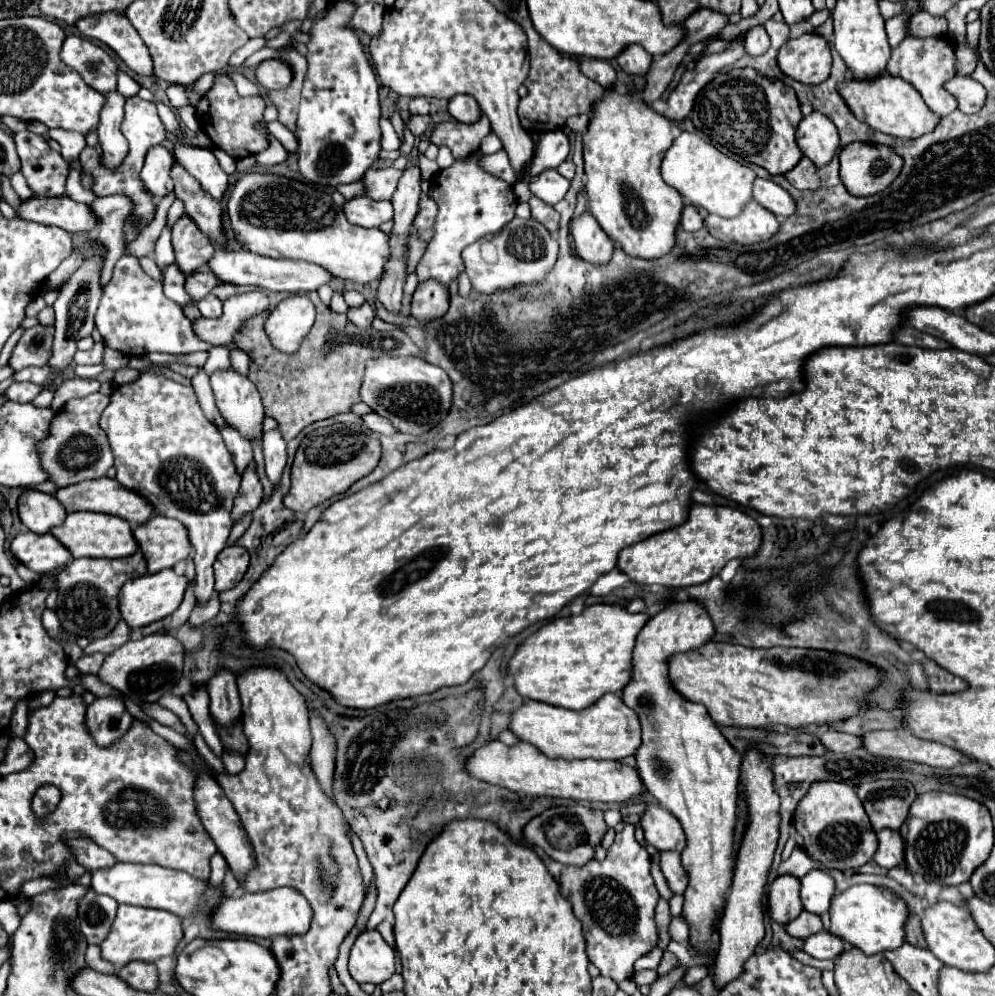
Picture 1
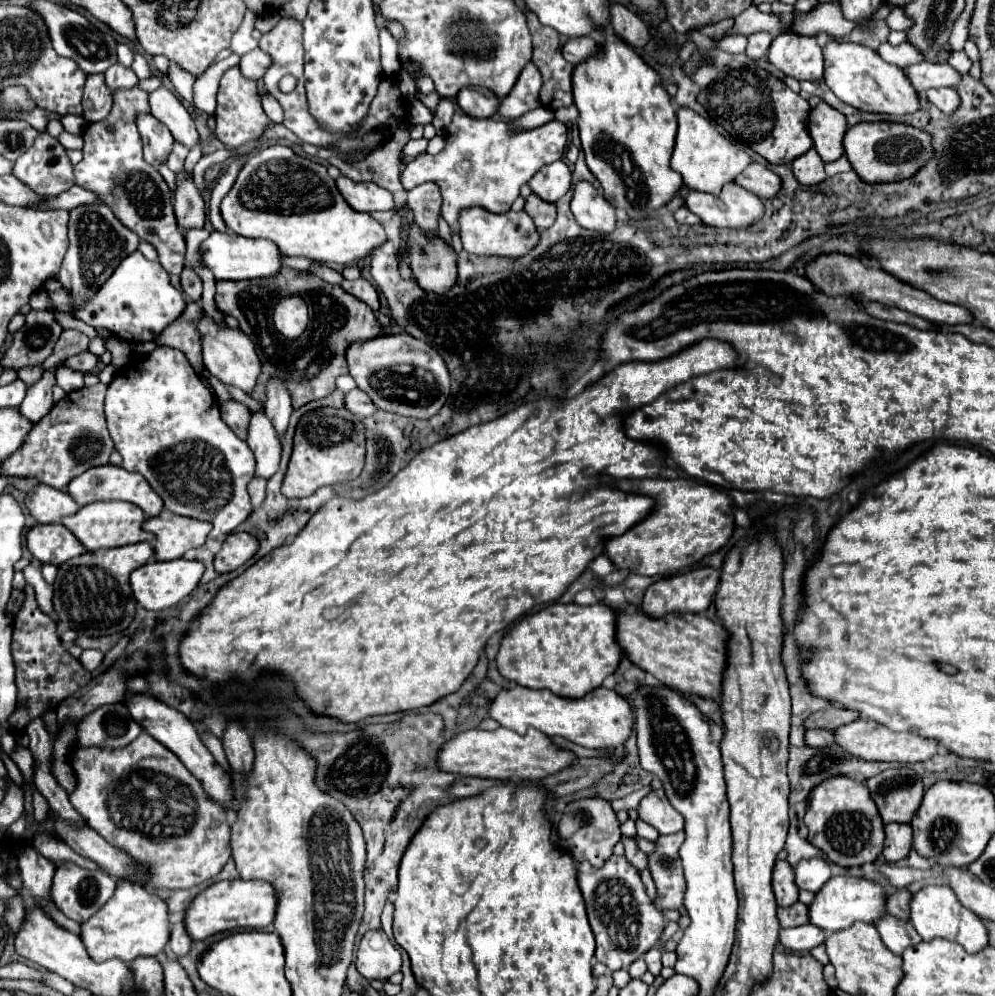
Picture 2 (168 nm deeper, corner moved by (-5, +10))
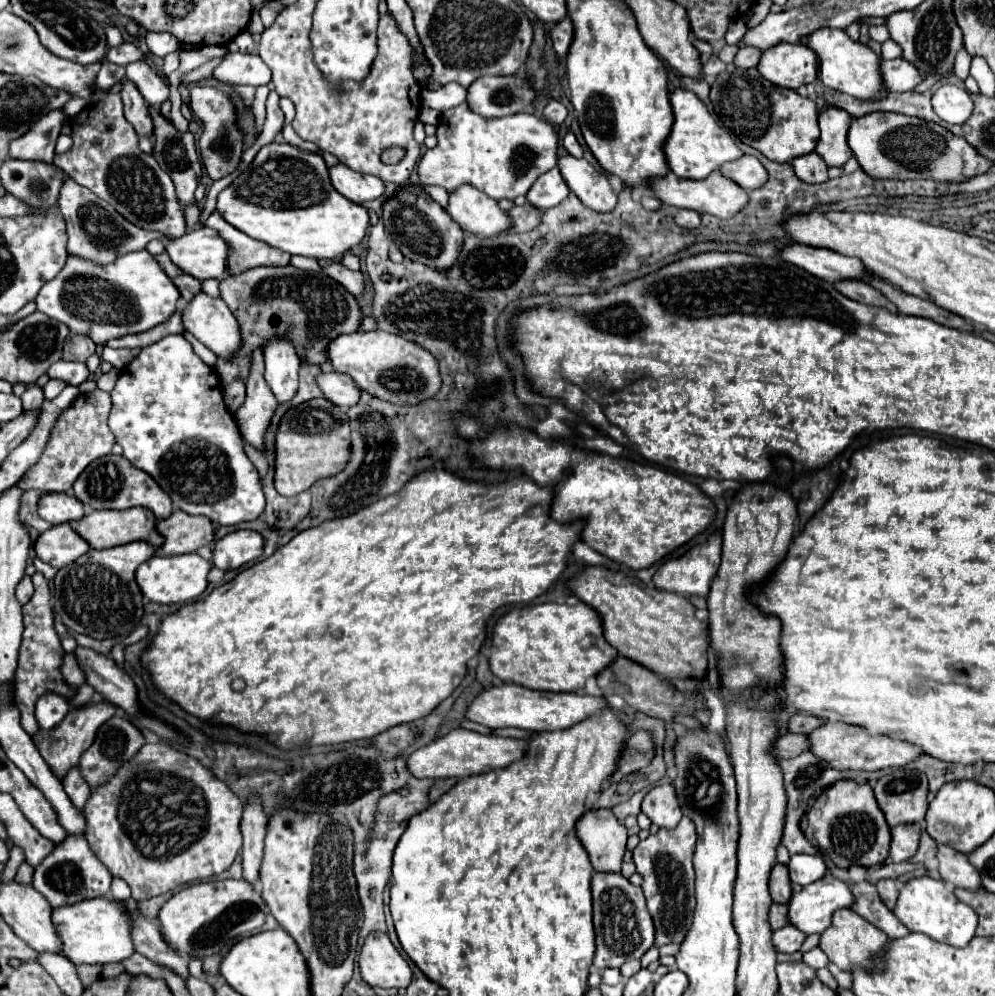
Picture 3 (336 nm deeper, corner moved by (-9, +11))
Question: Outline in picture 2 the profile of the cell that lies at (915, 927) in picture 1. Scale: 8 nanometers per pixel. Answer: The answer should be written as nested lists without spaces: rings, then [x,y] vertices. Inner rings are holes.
[[[898,889],[894,895],[886,897],[886,911],[898,919],[908,921],[908,903],[910,903],[910,893],[908,889]]]

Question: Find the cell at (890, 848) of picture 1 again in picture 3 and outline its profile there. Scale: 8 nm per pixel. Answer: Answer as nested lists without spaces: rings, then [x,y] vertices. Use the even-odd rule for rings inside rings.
[[[902,824],[892,828],[892,844],[890,844],[890,858],[894,862],[906,862],[910,860],[920,842],[922,824]]]

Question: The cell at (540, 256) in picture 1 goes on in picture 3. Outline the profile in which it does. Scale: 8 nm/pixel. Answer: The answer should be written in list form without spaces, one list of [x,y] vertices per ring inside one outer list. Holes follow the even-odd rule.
[[[460,186],[450,194],[448,212],[460,224],[464,234],[490,238],[510,230],[510,214],[504,212],[496,200],[472,186]]]

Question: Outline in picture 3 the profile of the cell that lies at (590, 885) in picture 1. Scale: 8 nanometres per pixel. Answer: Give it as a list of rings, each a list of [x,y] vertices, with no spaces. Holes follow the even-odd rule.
[[[594,872],[592,874],[592,902],[594,902],[594,930],[596,930],[596,956],[594,966],[602,970],[620,968],[626,960],[642,958],[654,946],[654,922],[646,908],[642,888],[634,886],[620,872]]]

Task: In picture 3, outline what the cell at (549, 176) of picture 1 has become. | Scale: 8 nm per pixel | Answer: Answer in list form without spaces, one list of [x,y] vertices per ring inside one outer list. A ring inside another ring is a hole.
[[[558,166],[550,172],[544,172],[528,190],[526,198],[530,204],[534,204],[540,210],[548,210],[552,206],[558,206],[566,196],[570,194],[570,188],[562,174],[558,172]]]

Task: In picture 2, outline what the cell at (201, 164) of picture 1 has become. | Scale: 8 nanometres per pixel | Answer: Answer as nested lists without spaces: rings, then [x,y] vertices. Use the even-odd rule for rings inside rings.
[[[166,87],[152,91],[148,97],[148,103],[150,103],[150,113],[170,129],[176,141],[180,141],[188,149],[192,149],[194,145],[200,145],[198,131],[194,127],[190,113]]]

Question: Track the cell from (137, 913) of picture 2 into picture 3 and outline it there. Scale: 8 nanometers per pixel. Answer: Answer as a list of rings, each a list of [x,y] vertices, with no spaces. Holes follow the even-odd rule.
[[[110,896],[56,908],[52,920],[62,938],[66,958],[78,966],[80,964],[104,966],[112,962],[124,962],[128,956],[136,952],[132,942],[132,926],[130,926],[130,914],[134,910],[136,910],[134,904],[124,900],[114,900]]]

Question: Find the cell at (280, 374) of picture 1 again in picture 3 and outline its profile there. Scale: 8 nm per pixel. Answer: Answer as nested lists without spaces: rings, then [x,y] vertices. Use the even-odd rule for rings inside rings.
[[[256,266],[238,276],[226,276],[220,280],[222,300],[238,316],[242,328],[242,350],[232,362],[218,362],[218,376],[224,384],[250,376],[250,360],[254,348],[264,348],[270,338],[286,336],[298,352],[298,358],[308,364],[326,364],[326,344],[334,336],[360,330],[362,310],[356,298],[342,288],[336,280],[318,272],[304,272],[294,266],[266,268]]]

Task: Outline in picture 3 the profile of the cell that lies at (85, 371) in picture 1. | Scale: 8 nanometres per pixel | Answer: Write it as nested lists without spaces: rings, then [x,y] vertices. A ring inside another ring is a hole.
[[[50,378],[48,384],[44,386],[44,398],[46,398],[46,400],[56,398],[56,396],[62,392],[62,388],[66,388],[66,386],[68,386],[68,384],[62,384],[62,380],[54,380],[54,378]]]

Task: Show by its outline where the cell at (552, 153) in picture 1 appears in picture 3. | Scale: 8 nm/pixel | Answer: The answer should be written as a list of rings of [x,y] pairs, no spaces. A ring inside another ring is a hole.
[[[462,102],[440,116],[436,138],[438,146],[426,150],[418,162],[418,182],[420,186],[442,186],[448,194],[458,184],[470,184],[494,200],[514,200],[558,162],[558,132],[548,120],[534,114],[482,118]]]

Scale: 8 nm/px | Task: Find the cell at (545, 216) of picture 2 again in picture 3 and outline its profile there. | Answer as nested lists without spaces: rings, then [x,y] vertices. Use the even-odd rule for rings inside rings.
[[[524,204],[524,206],[516,206],[510,210],[512,222],[514,226],[510,228],[510,232],[530,232],[530,226],[538,226],[542,220],[542,210],[534,208],[532,204]]]

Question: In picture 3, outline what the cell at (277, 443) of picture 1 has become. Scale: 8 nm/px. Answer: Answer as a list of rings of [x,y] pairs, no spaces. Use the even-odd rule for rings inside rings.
[[[274,338],[264,348],[264,380],[274,392],[278,404],[290,402],[298,392],[300,360],[294,346],[284,338]]]

